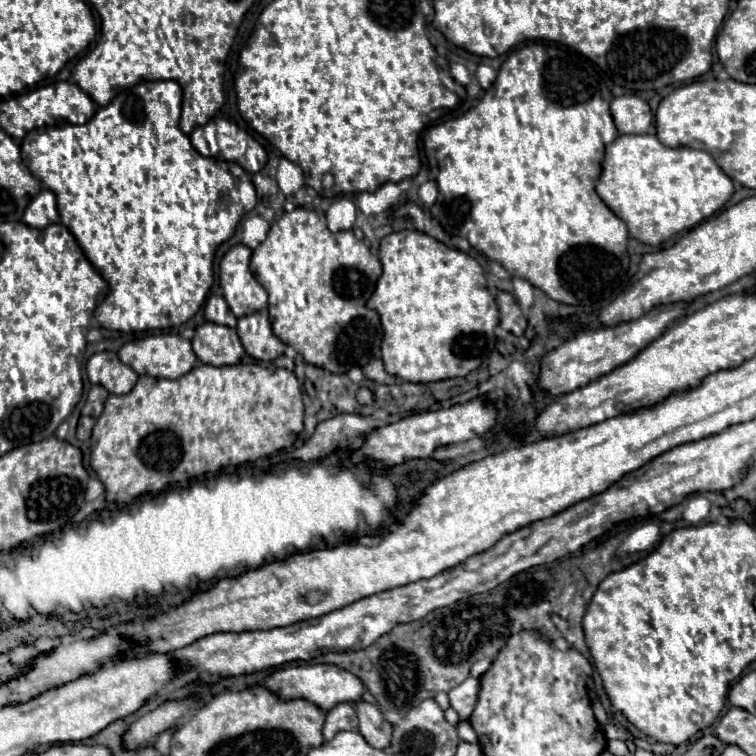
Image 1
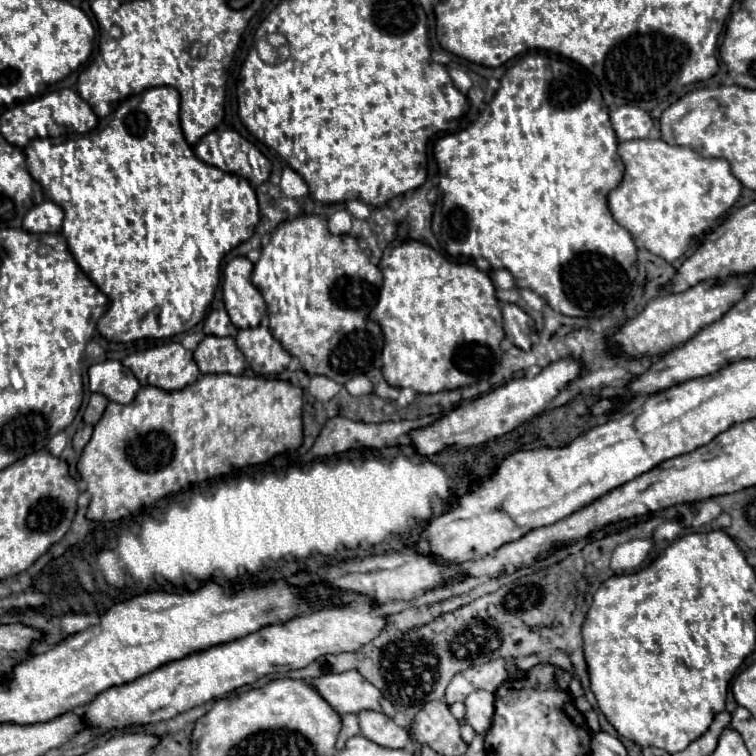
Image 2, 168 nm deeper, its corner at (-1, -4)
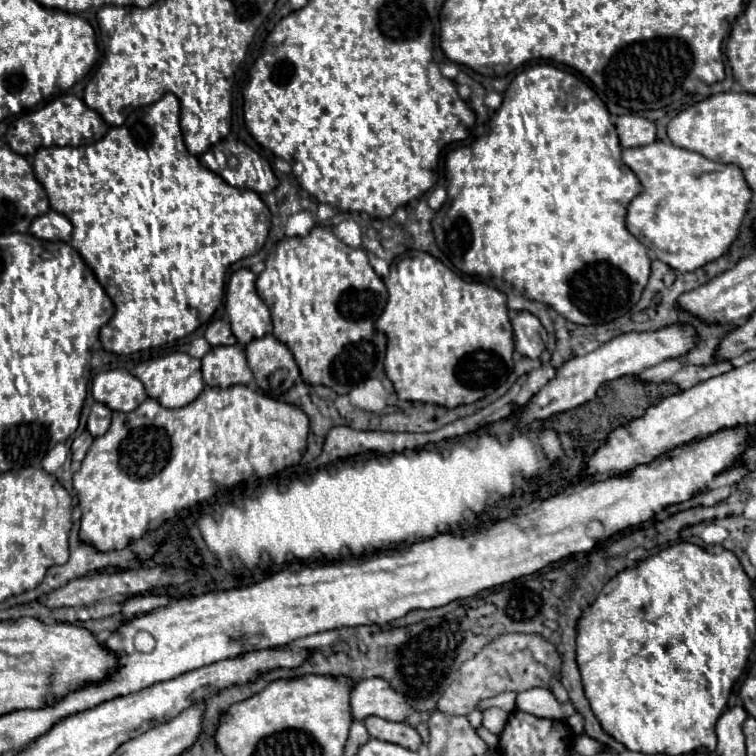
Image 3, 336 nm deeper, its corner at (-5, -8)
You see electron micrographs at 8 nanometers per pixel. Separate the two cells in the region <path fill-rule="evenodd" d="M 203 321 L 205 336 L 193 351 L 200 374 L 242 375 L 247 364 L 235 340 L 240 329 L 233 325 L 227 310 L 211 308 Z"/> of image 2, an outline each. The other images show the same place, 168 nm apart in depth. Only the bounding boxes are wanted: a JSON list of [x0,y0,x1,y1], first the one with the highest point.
[[202,306,240,338],[193,335,247,375]]

